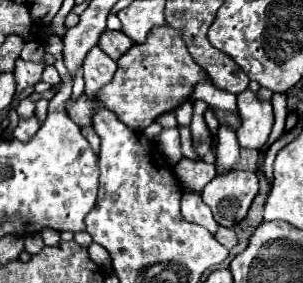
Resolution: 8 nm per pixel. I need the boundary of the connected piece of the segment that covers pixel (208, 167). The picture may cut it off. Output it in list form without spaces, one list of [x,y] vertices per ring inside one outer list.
[[[183,158],[177,166],[175,166],[175,174],[179,178],[181,184],[187,184],[187,188],[191,188],[193,192],[201,192],[201,188],[217,176],[217,168],[215,168],[215,162],[205,162],[205,160],[199,160],[199,162],[193,162],[193,160],[187,160]]]

